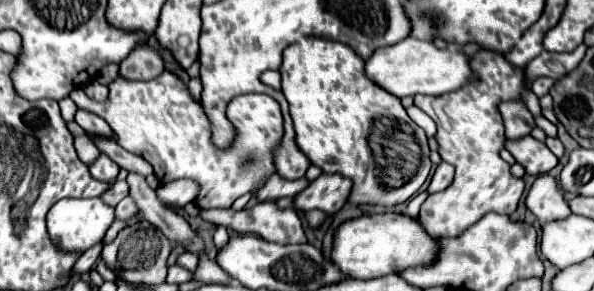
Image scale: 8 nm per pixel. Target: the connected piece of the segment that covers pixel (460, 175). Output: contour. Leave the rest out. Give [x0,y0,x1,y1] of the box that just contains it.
[413,49,541,239]

